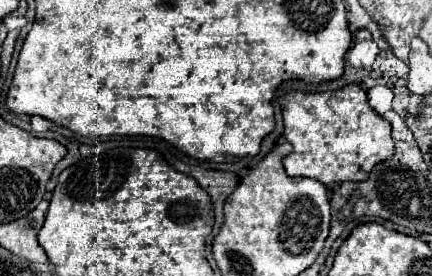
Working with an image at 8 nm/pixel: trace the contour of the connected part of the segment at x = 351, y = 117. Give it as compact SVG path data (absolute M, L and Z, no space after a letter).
M349 84L335 92L287 92L281 100L283 104L283 120L285 120L285 140L293 144L293 152L283 160L285 172L293 178L313 178L325 184L327 188L341 184L341 182L363 182L369 178L369 172L379 162L385 162L393 156L393 140L391 140L391 126L385 118L373 112L367 102L367 94L359 88L359 84Z

